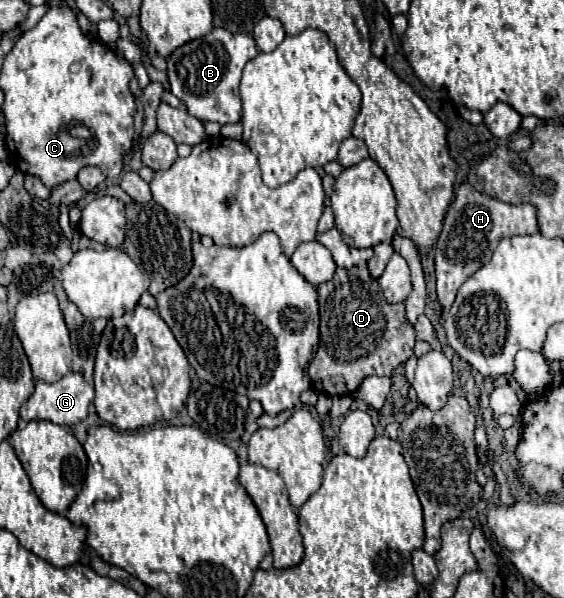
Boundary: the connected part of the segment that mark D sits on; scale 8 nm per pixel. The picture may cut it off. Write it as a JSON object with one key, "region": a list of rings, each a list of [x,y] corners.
{"region":[[[354,266],[350,270],[336,268],[332,280],[318,286],[318,304],[320,304],[320,342],[328,352],[318,352],[310,362],[308,376],[312,388],[326,392],[328,396],[354,394],[364,378],[368,376],[390,376],[398,366],[402,366],[414,348],[414,328],[406,318],[404,304],[388,304],[380,294],[380,284],[368,272],[368,268]]]}

